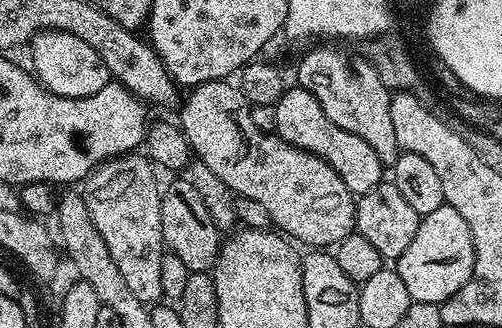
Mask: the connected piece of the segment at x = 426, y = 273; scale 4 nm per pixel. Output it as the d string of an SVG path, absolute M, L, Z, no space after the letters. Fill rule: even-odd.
M444 205L437 212L429 212L419 219L417 236L409 243L409 248L401 252L397 260L397 269L401 280L405 280L405 288L409 288L412 302L444 302L457 288L469 280L473 272L473 264L477 255L473 248L473 236L469 232L469 224L461 217L457 208Z

